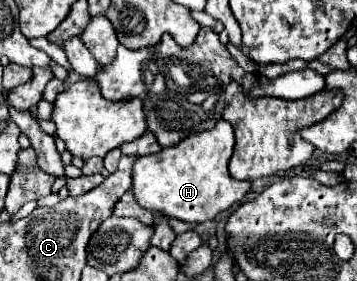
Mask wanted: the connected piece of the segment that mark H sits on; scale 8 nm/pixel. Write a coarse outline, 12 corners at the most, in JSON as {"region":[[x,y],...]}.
{"region":[[221,119],[139,157],[143,209],[187,223],[251,191],[227,171],[233,127]]}

